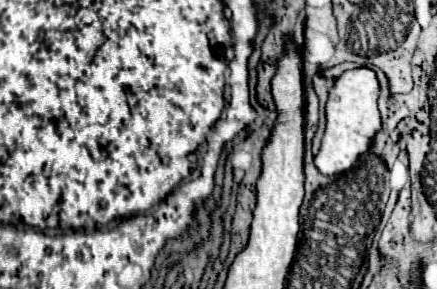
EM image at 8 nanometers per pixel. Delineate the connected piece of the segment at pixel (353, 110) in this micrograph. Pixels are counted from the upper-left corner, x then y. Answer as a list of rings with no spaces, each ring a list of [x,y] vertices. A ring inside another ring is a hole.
[[[369,67],[345,71],[339,79],[335,79],[327,99],[327,129],[323,135],[321,151],[315,157],[315,165],[323,175],[337,175],[351,169],[357,159],[373,145],[375,133],[381,129],[377,97],[379,81],[375,71]]]

